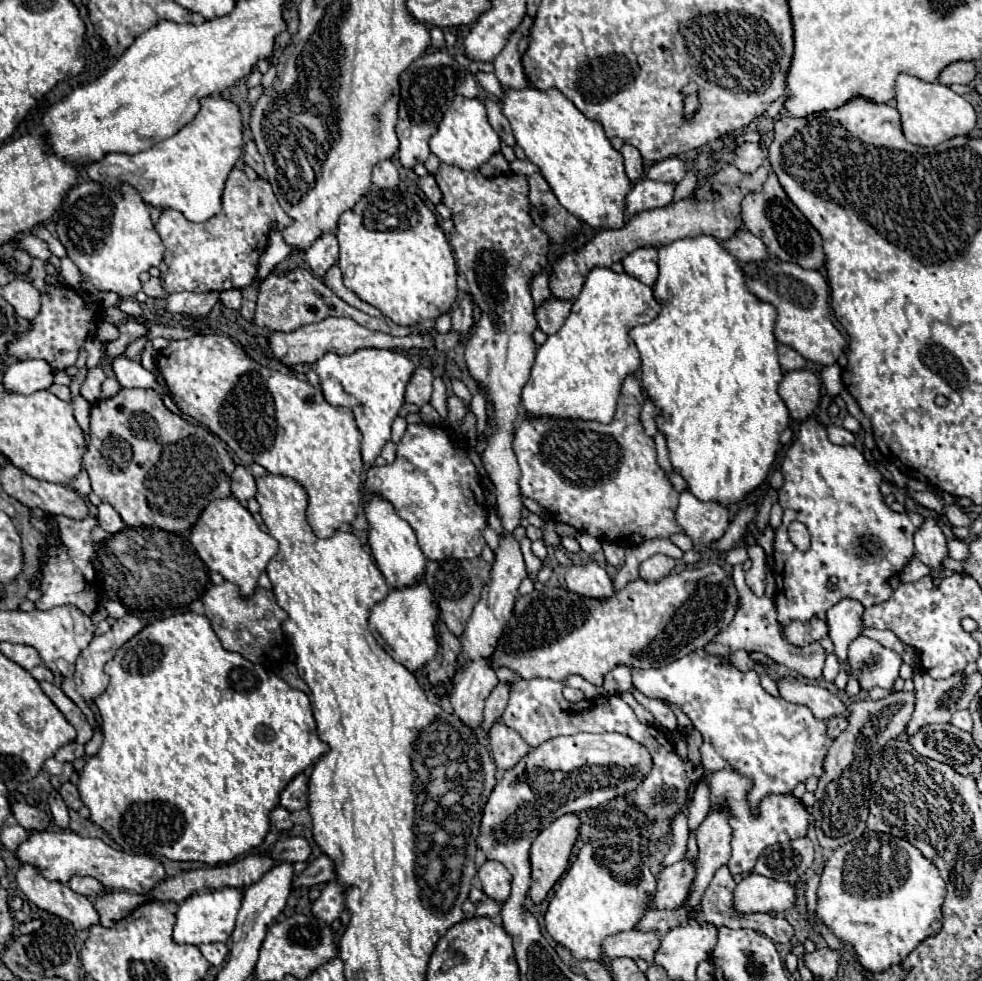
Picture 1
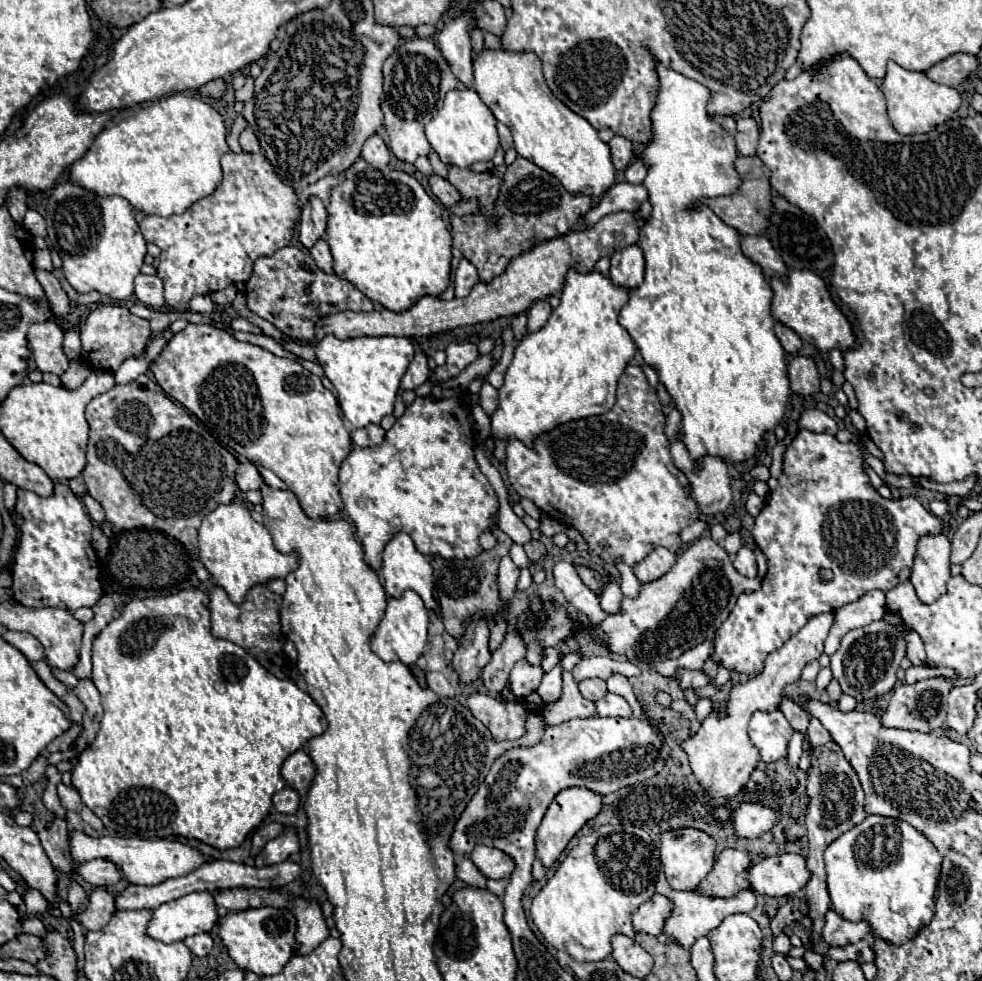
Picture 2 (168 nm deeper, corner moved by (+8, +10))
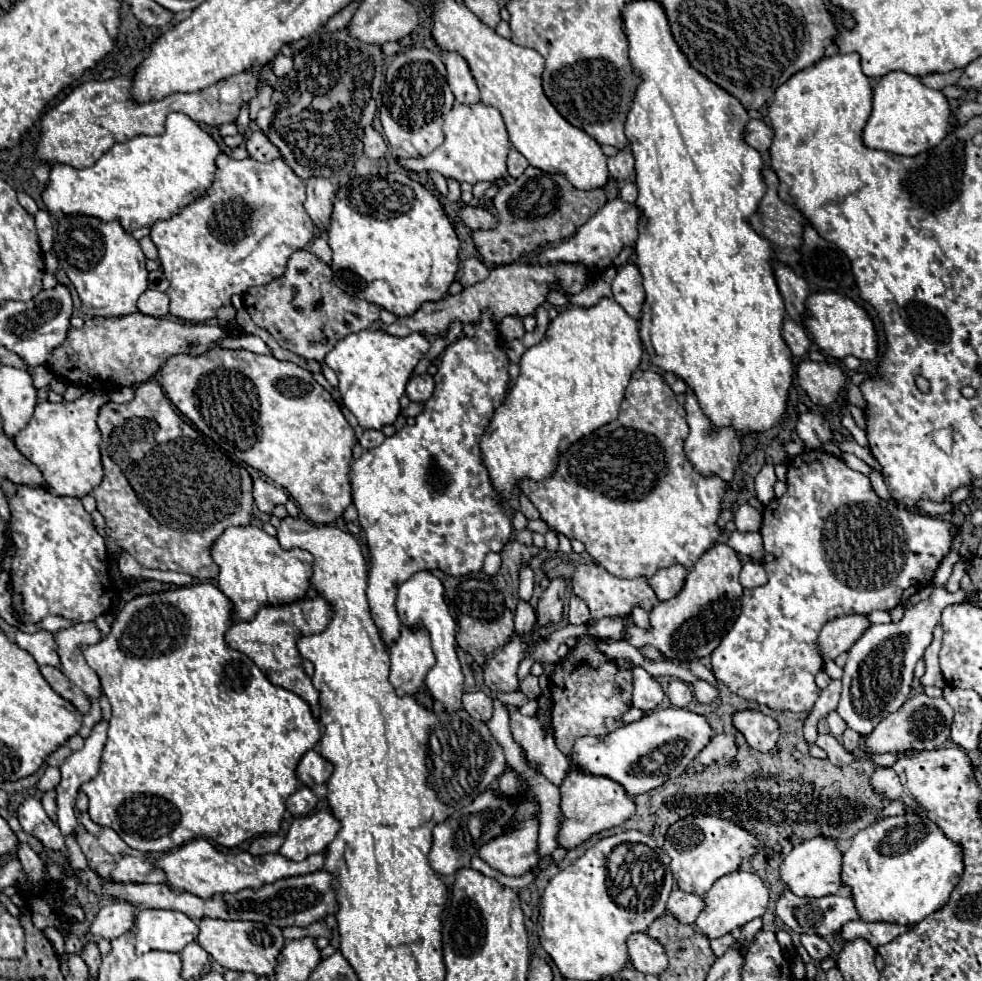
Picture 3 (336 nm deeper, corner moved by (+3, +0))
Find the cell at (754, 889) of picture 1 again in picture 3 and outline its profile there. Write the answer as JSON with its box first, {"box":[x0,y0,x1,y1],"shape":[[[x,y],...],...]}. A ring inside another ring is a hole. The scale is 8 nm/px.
{"box":[781,837,843,897],"shape":[[[833,837],[807,839],[785,857],[781,865],[781,881],[799,897],[825,897],[837,893],[843,885],[841,863],[843,863],[843,853]]]}

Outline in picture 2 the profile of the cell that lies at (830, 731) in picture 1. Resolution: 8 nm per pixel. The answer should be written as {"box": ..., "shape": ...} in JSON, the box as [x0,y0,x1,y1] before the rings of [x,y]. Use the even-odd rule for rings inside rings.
{"box":[808,719,832,747],"shape":[[[810,719],[810,727],[808,727],[808,739],[810,739],[810,743],[812,743],[812,747],[816,747],[816,745],[822,745],[822,743],[828,743],[828,741],[832,741],[832,737],[830,737],[830,733],[824,729],[824,725],[818,721],[818,719]]]}

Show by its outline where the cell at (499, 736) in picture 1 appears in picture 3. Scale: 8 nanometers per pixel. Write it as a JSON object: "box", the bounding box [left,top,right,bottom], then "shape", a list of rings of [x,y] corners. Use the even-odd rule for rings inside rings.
{"box":[463,691,493,721],"shape":[[[483,691],[475,693],[463,693],[463,709],[479,721],[489,721],[493,715],[493,699],[487,697]]]}

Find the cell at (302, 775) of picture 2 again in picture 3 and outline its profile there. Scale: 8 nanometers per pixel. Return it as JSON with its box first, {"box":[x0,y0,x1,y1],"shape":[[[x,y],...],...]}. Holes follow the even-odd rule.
{"box":[297,751,333,797],"shape":[[[307,751],[301,759],[301,763],[297,765],[297,777],[303,785],[311,787],[315,791],[317,797],[325,797],[327,795],[327,789],[325,789],[325,783],[329,781],[333,773],[333,765],[323,759],[317,751]]]}

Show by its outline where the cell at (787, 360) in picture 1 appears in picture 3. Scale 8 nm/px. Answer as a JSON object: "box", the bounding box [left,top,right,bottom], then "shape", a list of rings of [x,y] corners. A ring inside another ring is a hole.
{"box":[783,319,811,357],"shape":[[[787,319],[785,325],[783,325],[783,339],[785,339],[785,343],[789,345],[789,349],[795,357],[803,357],[809,351],[811,343],[809,343],[807,331],[791,319]]]}

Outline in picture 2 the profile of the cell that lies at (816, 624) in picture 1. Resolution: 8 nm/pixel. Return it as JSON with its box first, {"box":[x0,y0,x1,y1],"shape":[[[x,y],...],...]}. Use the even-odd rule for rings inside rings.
{"box":[682,613,832,825],"shape":[[[822,613],[822,615],[816,615],[812,617],[794,637],[790,637],[780,649],[776,649],[774,653],[768,655],[766,663],[764,663],[764,671],[760,675],[756,675],[754,679],[748,679],[746,683],[738,683],[734,685],[732,693],[730,693],[730,701],[728,701],[728,715],[726,717],[720,717],[718,713],[710,713],[706,717],[706,721],[700,725],[698,733],[690,739],[686,739],[682,743],[684,751],[688,753],[688,759],[690,759],[690,767],[692,767],[692,773],[698,777],[698,783],[706,789],[706,805],[710,805],[710,809],[714,809],[714,819],[718,821],[718,825],[724,825],[724,823],[730,823],[732,821],[732,809],[730,809],[730,801],[736,797],[736,793],[742,789],[742,785],[748,781],[752,769],[758,765],[760,761],[760,755],[758,755],[758,749],[750,743],[750,737],[748,737],[748,721],[750,721],[750,715],[760,709],[760,711],[774,711],[778,709],[778,703],[780,703],[780,697],[782,697],[782,689],[788,685],[788,683],[794,683],[800,679],[800,673],[804,669],[804,665],[812,659],[818,659],[824,651],[822,643],[830,631],[830,625],[832,625],[832,613]]]}

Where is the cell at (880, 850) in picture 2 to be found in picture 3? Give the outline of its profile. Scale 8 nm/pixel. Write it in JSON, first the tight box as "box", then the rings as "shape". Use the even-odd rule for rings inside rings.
{"box":[843,813,963,925],"shape":[[[907,813],[903,817],[883,817],[859,831],[843,855],[843,883],[853,889],[853,901],[863,921],[887,921],[899,925],[917,925],[927,915],[941,909],[963,873],[963,847],[947,839],[937,823],[927,815]]]}

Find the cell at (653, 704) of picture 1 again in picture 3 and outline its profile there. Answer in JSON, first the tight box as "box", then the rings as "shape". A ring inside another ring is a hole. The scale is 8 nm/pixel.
{"box":[669,679,693,707],"shape":[[[673,679],[671,685],[669,685],[669,701],[671,705],[675,707],[687,707],[689,701],[693,699],[693,691],[691,691],[691,685],[681,681],[681,679]]]}

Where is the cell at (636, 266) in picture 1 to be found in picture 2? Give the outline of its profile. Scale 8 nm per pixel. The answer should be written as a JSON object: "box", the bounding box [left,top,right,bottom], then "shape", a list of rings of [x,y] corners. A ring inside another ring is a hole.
{"box":[610,245,644,289],"shape":[[[628,245],[612,255],[610,279],[626,289],[636,289],[644,281],[644,255],[638,245]]]}

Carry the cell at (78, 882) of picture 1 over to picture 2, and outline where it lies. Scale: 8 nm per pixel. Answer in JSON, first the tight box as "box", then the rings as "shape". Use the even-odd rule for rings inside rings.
{"box":[76,859,122,887],"shape":[[[94,859],[88,863],[76,865],[76,873],[92,887],[110,887],[122,879],[122,873],[118,871],[118,867],[104,859]]]}

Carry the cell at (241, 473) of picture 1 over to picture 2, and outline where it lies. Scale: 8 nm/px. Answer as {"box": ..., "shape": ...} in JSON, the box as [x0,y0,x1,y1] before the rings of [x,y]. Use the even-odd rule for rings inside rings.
{"box":[236,457,264,491],"shape":[[[238,457],[238,459],[240,459],[240,465],[238,465],[238,469],[236,469],[236,483],[238,483],[240,491],[260,489],[260,485],[262,485],[264,481],[262,481],[256,465],[250,463],[248,459],[242,459],[242,457]]]}

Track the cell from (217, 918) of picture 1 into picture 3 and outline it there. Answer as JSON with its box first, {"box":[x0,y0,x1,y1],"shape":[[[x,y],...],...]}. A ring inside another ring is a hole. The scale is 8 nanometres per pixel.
{"box":[133,909,199,955],"shape":[[[139,909],[133,921],[133,933],[135,933],[135,953],[143,955],[147,951],[159,949],[159,951],[171,951],[179,953],[185,945],[193,943],[197,939],[199,927],[195,921],[191,921],[185,913],[181,911],[171,911],[171,909]]]}

